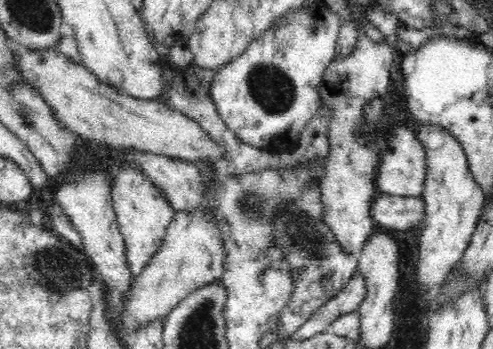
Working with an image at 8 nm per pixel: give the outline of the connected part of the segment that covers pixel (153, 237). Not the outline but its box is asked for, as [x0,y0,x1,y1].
[112,162,176,275]

